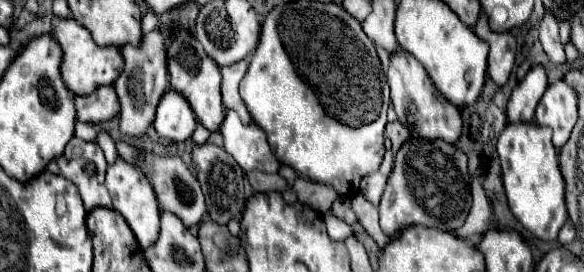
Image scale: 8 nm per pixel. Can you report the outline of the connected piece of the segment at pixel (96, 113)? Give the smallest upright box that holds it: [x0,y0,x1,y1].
[75,87,119,123]

